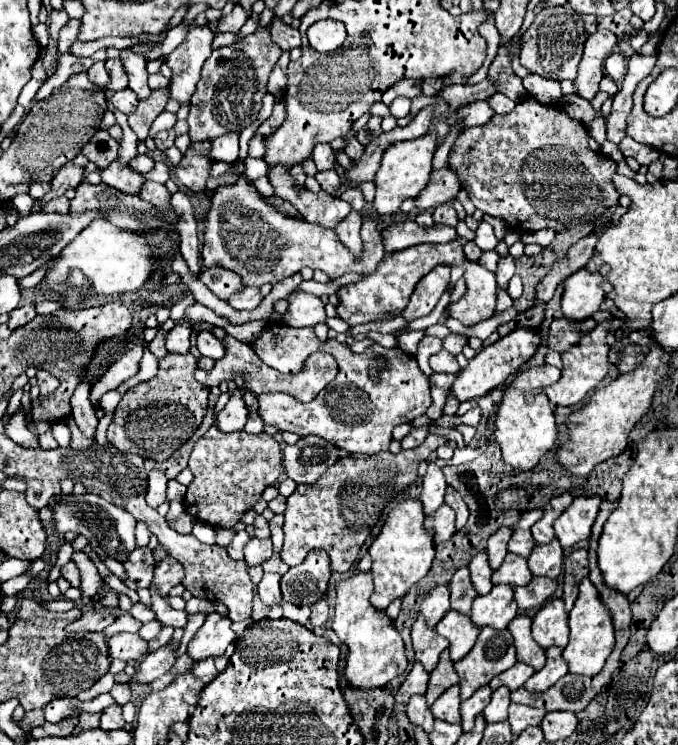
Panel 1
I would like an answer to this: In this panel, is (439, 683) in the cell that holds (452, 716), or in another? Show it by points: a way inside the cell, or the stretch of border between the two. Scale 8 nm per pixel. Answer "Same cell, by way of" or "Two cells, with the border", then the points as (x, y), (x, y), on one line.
Two cells, with the border (429, 706), (432, 706), (450, 687), (459, 684)

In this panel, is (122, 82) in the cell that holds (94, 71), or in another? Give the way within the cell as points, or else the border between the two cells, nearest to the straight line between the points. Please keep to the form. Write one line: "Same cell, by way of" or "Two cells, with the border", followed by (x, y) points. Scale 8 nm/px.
Two cells, with the border (105, 61), (105, 68), (109, 75), (109, 83), (108, 86), (105, 88)

